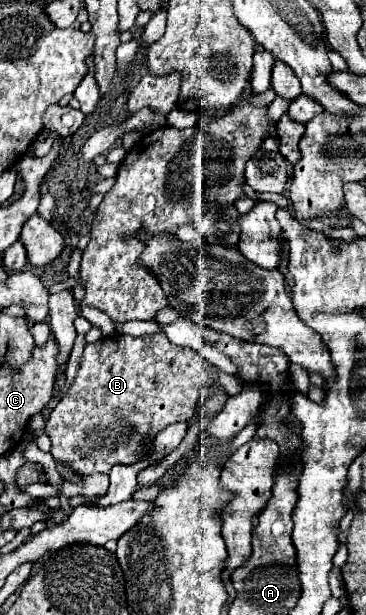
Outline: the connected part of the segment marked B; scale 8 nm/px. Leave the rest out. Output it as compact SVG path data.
M164 332L146 336L114 334L100 340L102 342L84 346L78 374L70 388L62 394L44 428L52 440L50 454L54 460L66 464L82 478L98 472L110 474L110 468L116 464L128 466L138 462L144 454L144 440L154 440L166 426L186 422L196 414L210 388L216 384L220 372L200 352L172 344Z

